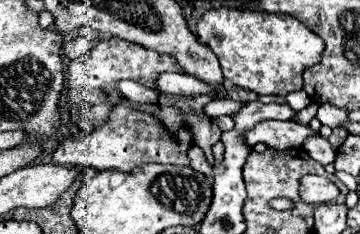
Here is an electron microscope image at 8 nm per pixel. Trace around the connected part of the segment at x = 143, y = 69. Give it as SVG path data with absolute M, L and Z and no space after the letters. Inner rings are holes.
M107 38L97 42L83 58L69 62L67 66L67 92L65 96L69 98L69 106L79 108L79 122L77 128L79 132L87 134L93 128L99 128L107 122L113 106L117 106L123 96L117 90L119 80L135 80L143 84L145 88L155 90L155 80L159 72L183 72L175 60L175 56L169 54L159 54L155 50L147 50L139 44L131 44L127 40L119 38Z

